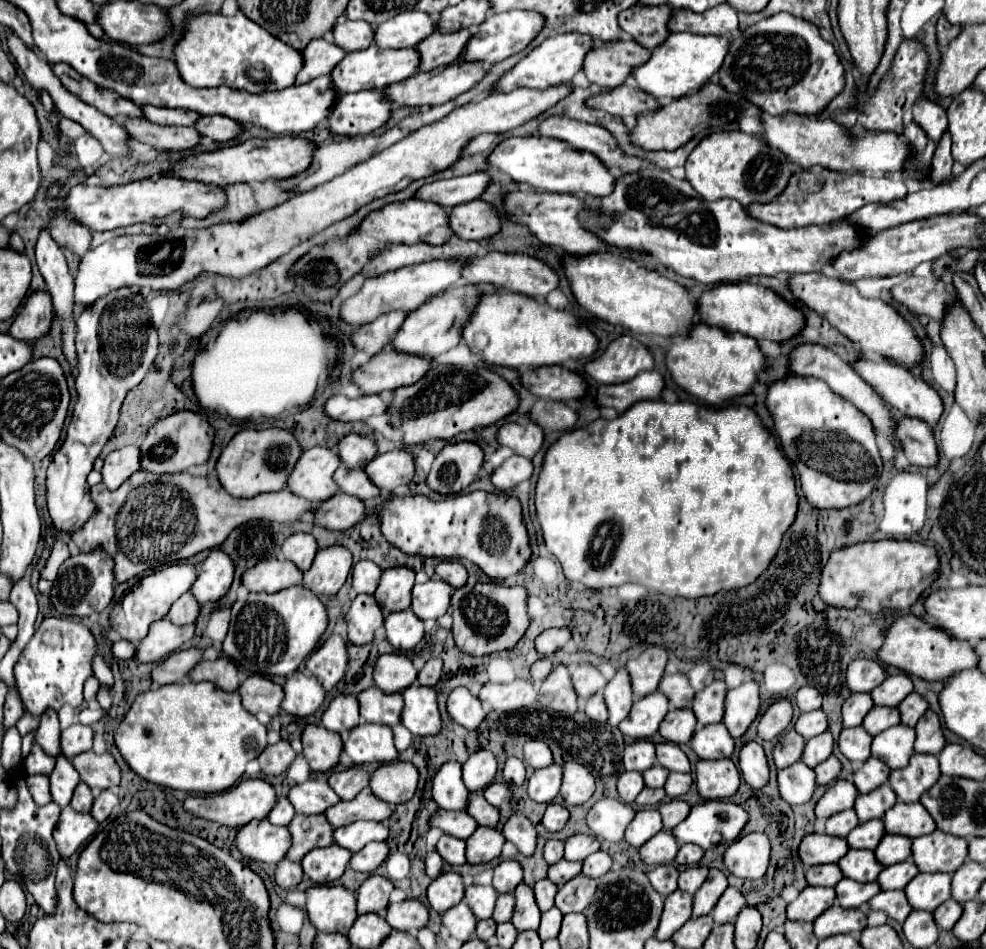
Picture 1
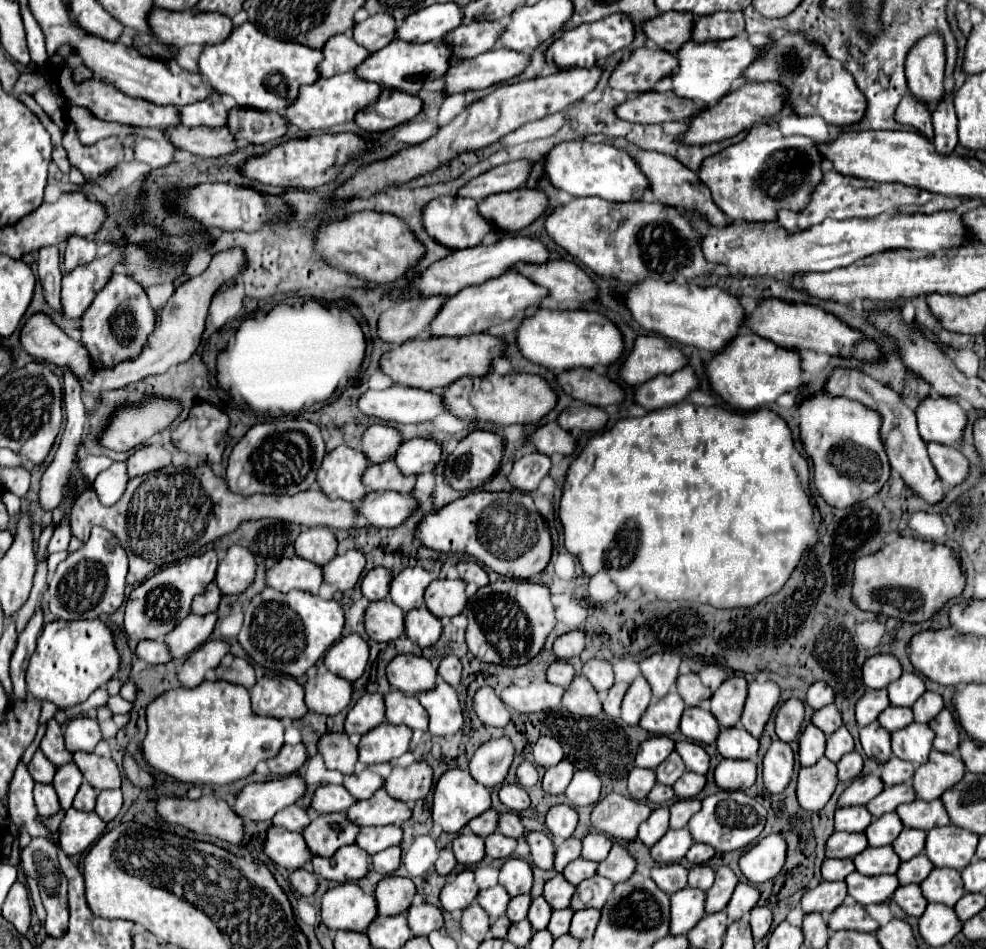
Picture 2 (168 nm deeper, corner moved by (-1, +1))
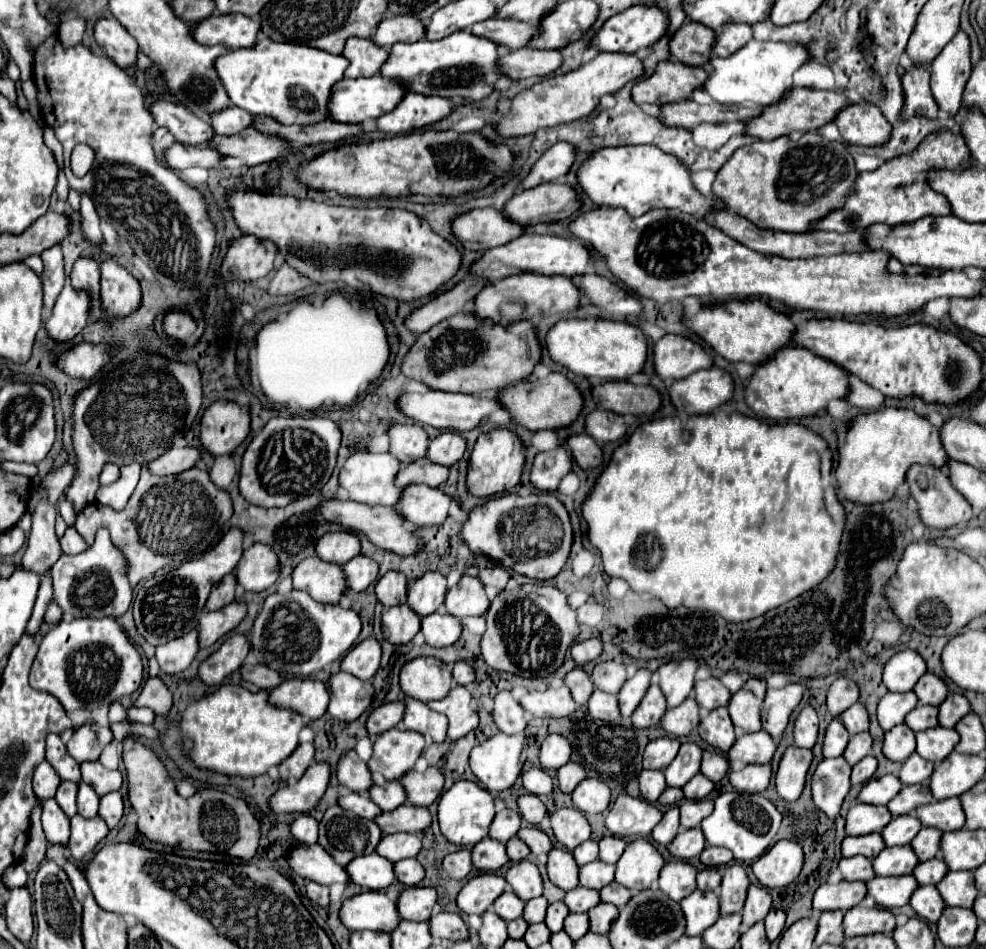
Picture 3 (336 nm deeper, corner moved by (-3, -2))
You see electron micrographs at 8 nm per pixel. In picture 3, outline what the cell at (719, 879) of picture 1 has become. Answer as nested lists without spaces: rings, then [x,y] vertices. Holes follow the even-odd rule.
[[[729,865],[723,869],[723,881],[721,881],[721,893],[719,893],[721,915],[739,913],[743,909],[747,885],[749,885],[749,879],[741,865]]]

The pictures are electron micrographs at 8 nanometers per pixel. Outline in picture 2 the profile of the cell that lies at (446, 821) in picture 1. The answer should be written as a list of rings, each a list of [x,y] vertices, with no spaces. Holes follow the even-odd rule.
[[[489,808],[485,814],[481,814],[479,818],[473,818],[467,826],[471,828],[471,832],[475,832],[477,836],[481,838],[487,838],[489,834],[493,834],[497,830],[497,818],[499,818],[499,812]]]

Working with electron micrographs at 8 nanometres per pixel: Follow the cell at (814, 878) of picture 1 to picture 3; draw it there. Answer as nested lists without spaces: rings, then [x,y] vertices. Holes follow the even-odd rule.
[[[855,855],[851,859],[839,861],[839,871],[843,881],[869,881],[869,877],[875,877],[871,869],[871,859],[863,855]]]

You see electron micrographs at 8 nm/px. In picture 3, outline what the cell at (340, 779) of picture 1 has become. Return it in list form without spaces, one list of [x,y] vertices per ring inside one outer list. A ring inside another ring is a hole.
[[[385,781],[383,785],[371,785],[367,789],[369,799],[381,807],[381,811],[391,811],[397,805],[405,803],[405,791],[401,781]]]

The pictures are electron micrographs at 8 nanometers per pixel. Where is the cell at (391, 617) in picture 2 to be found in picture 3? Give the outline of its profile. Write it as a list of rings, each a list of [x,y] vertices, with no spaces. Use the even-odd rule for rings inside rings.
[[[397,605],[391,607],[383,619],[381,619],[381,627],[385,633],[385,639],[393,645],[401,645],[401,643],[409,643],[413,639],[413,635],[419,631],[419,621],[421,617],[417,613],[413,613],[407,605]]]

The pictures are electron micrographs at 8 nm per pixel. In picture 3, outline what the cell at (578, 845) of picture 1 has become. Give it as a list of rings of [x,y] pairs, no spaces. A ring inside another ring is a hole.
[[[603,837],[599,841],[599,859],[603,863],[615,863],[615,861],[619,861],[625,845],[627,843],[623,839],[619,839],[619,837]]]

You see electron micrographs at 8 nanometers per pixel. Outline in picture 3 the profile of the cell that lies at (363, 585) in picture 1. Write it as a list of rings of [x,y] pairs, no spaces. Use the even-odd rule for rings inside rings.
[[[387,571],[377,583],[375,583],[375,593],[381,605],[385,607],[395,607],[405,603],[407,599],[407,577],[399,571]]]

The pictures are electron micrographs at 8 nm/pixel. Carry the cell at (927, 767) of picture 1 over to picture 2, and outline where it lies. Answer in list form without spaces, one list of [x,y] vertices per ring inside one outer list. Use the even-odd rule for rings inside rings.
[[[933,750],[927,764],[921,764],[913,776],[913,788],[917,798],[935,800],[949,786],[955,786],[965,776],[965,762],[959,756]]]

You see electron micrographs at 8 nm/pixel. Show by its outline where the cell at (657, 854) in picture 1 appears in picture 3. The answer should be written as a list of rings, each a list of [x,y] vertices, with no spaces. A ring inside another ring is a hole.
[[[695,827],[695,829],[683,829],[667,845],[667,849],[677,859],[699,857],[699,853],[705,849],[705,837],[703,837],[703,833],[701,833],[699,827]]]

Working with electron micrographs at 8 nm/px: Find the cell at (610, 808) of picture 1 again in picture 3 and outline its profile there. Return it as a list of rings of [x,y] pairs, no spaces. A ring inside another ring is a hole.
[[[619,795],[609,807],[605,827],[617,837],[649,837],[651,829],[661,821],[663,813],[639,797]]]

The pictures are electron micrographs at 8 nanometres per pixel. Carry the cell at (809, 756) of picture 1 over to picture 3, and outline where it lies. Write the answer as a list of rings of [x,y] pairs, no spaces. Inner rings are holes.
[[[857,733],[849,739],[849,745],[845,747],[845,753],[843,753],[843,759],[849,763],[849,765],[855,765],[857,761],[861,761],[865,755],[869,755],[871,751],[871,735],[869,733]]]

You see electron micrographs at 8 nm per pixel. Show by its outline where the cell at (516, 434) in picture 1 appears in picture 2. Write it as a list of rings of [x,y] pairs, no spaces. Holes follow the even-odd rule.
[[[555,422],[537,428],[533,432],[531,440],[527,442],[527,446],[535,446],[537,452],[543,452],[547,456],[551,456],[551,454],[571,456],[575,452],[575,448],[577,448],[575,438]]]

